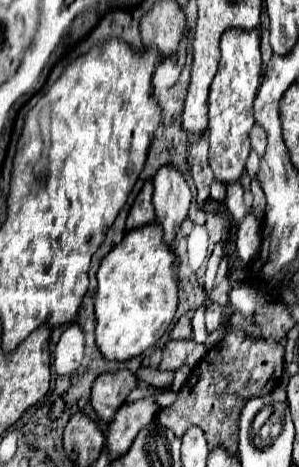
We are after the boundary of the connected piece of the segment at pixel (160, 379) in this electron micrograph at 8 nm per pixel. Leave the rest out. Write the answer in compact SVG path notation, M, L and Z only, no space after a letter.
M141 368L137 372L137 376L139 376L141 382L145 382L145 384L149 384L153 388L159 388L159 386L163 386L167 382L173 382L175 374L173 372L161 372L157 368Z

